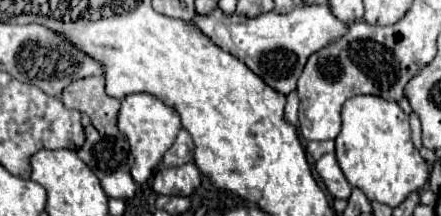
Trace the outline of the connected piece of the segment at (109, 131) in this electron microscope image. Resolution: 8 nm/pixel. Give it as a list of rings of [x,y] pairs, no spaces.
[[[91,76],[83,80],[75,80],[69,84],[61,100],[67,108],[75,108],[83,114],[87,114],[93,122],[93,126],[103,136],[117,136],[117,112],[121,102],[115,98],[109,98],[105,94],[105,78],[103,76]]]

